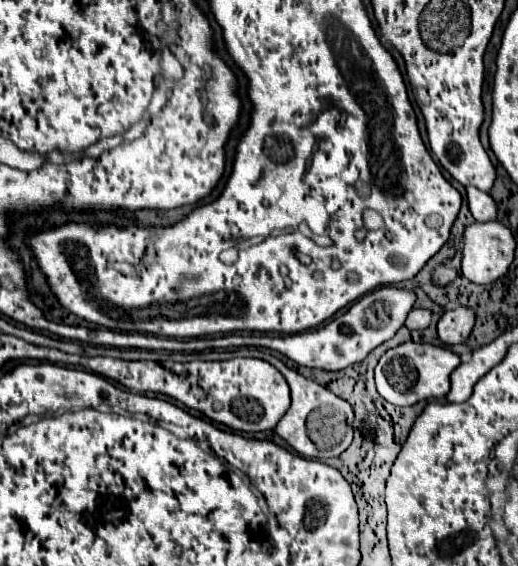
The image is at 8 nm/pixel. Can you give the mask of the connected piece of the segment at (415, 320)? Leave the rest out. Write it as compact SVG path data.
M411 310L407 320L405 320L405 326L409 330L423 330L427 328L431 322L431 312L429 310Z

